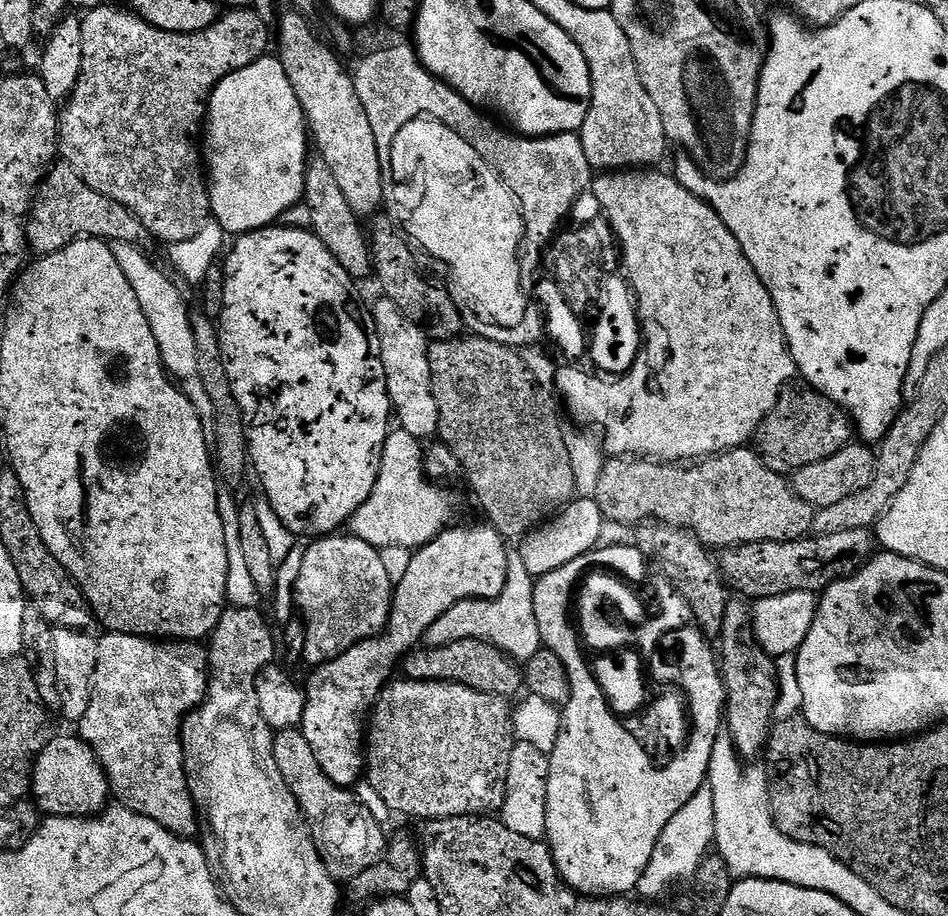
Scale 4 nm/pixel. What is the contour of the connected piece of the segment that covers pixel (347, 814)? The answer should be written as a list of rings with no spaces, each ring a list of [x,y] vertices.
[[[299,728],[279,729],[273,735],[272,749],[274,750],[274,762],[278,762],[278,770],[286,782],[290,794],[294,794],[294,798],[302,810],[304,820],[308,823],[308,829],[312,831],[318,854],[324,859],[328,873],[337,882],[351,882],[354,878],[358,878],[358,874],[362,874],[362,870],[370,870],[370,866],[374,866],[384,857],[386,847],[385,829],[374,818],[374,814],[370,814],[370,810],[366,810],[366,806],[362,806],[355,791],[340,788],[334,782],[330,782],[330,778],[326,778],[326,774],[322,774],[322,766],[318,766],[318,758],[314,758],[314,750],[310,750],[310,742],[306,742],[306,738]]]

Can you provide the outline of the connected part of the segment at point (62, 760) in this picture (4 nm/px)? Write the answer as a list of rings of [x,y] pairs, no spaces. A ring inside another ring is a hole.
[[[53,735],[52,741],[42,750],[42,754],[36,759],[32,767],[31,799],[45,817],[50,816],[98,816],[105,811],[110,804],[110,789],[108,775],[104,773],[104,767],[94,754],[94,750],[79,735],[60,736]]]

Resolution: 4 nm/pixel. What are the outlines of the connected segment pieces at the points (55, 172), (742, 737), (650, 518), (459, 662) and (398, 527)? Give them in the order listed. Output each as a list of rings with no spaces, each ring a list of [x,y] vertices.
[[[63,162],[57,163],[49,171],[44,177],[44,183],[38,189],[38,195],[34,200],[34,224],[35,220],[36,232],[34,228],[34,239],[31,241],[30,248],[36,254],[57,252],[76,240],[103,240],[112,244],[130,242],[140,246],[147,245],[146,242],[149,243],[150,240],[146,226],[141,224],[139,218],[126,205],[106,199],[102,194],[98,194],[98,190],[90,190],[90,186],[82,182],[80,175],[69,164]]]
[[[729,599],[726,618],[718,637],[718,652],[722,657],[722,675],[726,697],[726,732],[741,757],[756,756],[765,751],[768,733],[776,714],[780,686],[776,679],[776,662],[750,635],[750,608],[743,599]]]
[[[748,446],[731,448],[719,456],[709,456],[687,466],[680,462],[657,462],[647,458],[609,459],[602,470],[602,478],[598,478],[594,499],[609,525],[670,524],[673,528],[683,528],[685,532],[692,533],[712,550],[758,542],[803,540],[812,532],[818,511],[810,506],[810,502],[802,502],[791,483],[781,473],[770,470],[770,466],[766,466],[759,454]]]
[[[459,640],[437,648],[417,647],[404,657],[402,672],[409,680],[461,684],[470,686],[470,690],[482,690],[486,694],[505,698],[512,698],[519,688],[525,687],[521,665],[501,648],[495,648],[484,640]]]
[[[397,427],[389,431],[378,482],[374,484],[370,498],[366,498],[366,502],[362,502],[362,506],[352,515],[350,532],[375,548],[415,550],[426,547],[435,536],[449,527],[455,512],[451,494],[429,477],[426,452],[421,441]]]

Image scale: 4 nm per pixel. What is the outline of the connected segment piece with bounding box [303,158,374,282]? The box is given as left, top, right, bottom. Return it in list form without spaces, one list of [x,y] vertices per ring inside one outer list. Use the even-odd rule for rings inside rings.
[[[319,158],[309,159],[308,177],[304,183],[303,203],[308,204],[310,208],[313,224],[311,231],[315,232],[316,237],[334,254],[338,266],[342,266],[350,273],[352,279],[357,282],[363,282],[364,279],[371,277],[374,272],[372,262],[372,246],[369,233],[363,228],[361,217],[350,210],[350,202],[346,202],[346,197],[338,187],[338,181],[334,178],[330,166]]]

